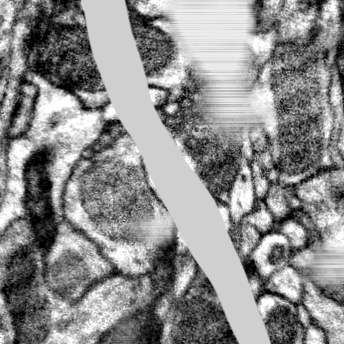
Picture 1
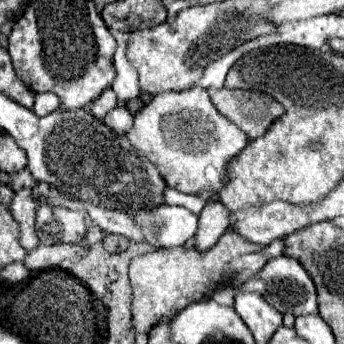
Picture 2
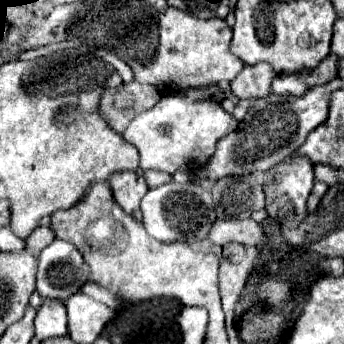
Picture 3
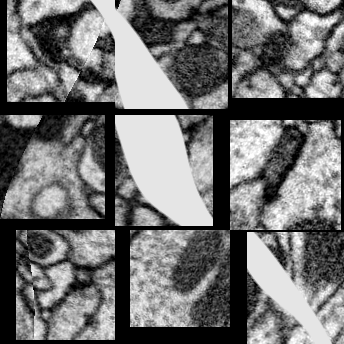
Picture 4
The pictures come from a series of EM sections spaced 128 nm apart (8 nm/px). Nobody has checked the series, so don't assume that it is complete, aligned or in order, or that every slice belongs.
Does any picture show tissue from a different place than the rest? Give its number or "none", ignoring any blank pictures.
none

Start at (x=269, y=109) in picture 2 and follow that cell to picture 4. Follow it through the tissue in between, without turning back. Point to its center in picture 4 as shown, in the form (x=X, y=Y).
(x=236, y=214)

